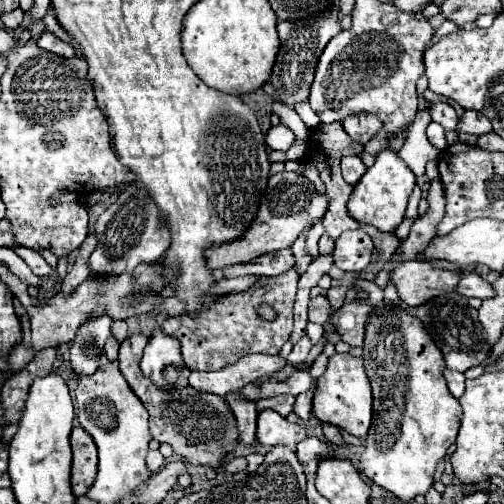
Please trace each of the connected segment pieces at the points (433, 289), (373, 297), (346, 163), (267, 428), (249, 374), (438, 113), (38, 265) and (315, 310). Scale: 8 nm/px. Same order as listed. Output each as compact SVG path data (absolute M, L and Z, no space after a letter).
M421 260L405 262L391 272L391 284L397 288L401 302L407 306L419 306L429 298L453 292L457 282L457 272L433 268Z
M355 280L353 286L365 290L369 295L368 302L373 306L379 305L379 302L383 302L384 290L379 288L373 281L367 280Z
M343 156L343 158L341 158L343 178L345 178L351 186L355 186L355 184L361 180L361 176L365 174L365 170L367 170L367 166L363 164L363 160L361 160L359 156Z
M263 410L257 420L257 440L265 446L287 446L295 452L295 446L305 438L305 430L299 424L291 424L273 410Z
M249 354L243 356L237 364L225 366L217 372L191 372L189 386L199 392L211 392L225 398L229 392L237 392L247 382L253 382L265 374L277 372L283 368L285 360L281 356L267 354Z
M443 102L431 104L431 106L429 106L429 114L431 114L433 122L441 124L445 130L457 130L459 116L455 114L455 110L453 110L451 104L443 104Z
M13 246L13 250L29 264L29 268L33 270L33 274L37 274L41 278L47 278L47 276L51 276L51 272L55 272L55 268L51 264L47 264L45 258L39 252L23 248L23 246Z
M317 294L309 302L309 322L325 324L327 318L331 316L331 304L325 294Z

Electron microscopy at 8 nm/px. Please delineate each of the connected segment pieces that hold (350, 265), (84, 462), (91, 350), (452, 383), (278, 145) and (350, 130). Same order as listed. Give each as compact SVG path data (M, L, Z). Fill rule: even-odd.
M347 230L335 240L333 262L347 272L361 272L367 268L373 250L373 240L363 230Z
M73 426L71 450L73 450L71 488L73 488L75 496L81 496L81 494L87 494L87 490L93 484L95 474L97 474L95 442L81 426Z
M103 314L91 318L77 330L77 336L71 344L71 358L69 358L75 378L91 376L97 370L99 358L103 354L103 346L111 336L111 326L113 326L113 318Z
M447 370L443 376L445 376L445 380L447 380L449 392L451 392L455 398L461 398L461 396L463 396L463 384L465 384L465 376L463 376L461 372L453 372L453 370Z
M277 124L277 126L273 126L273 128L267 132L265 142L267 142L267 146L273 148L273 150L283 150L283 152L287 152L289 146L295 142L295 134L293 134L293 130L287 128L285 124Z
M347 116L343 120L345 132L359 144L367 144L379 130L381 130L381 120L377 116Z

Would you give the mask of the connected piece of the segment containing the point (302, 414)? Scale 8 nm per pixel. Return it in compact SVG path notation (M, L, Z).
M307 390L307 392L303 392L303 394L297 396L297 402L295 402L295 406L293 406L293 412L295 412L299 418L307 420L307 418L311 416L311 404L313 404L313 390Z

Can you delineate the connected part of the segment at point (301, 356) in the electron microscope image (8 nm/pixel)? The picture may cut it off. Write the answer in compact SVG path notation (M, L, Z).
M303 336L299 342L295 342L293 352L289 354L287 360L289 360L291 364L299 364L299 362L303 362L303 360L307 358L309 350L311 350L311 340L309 340L309 336Z

